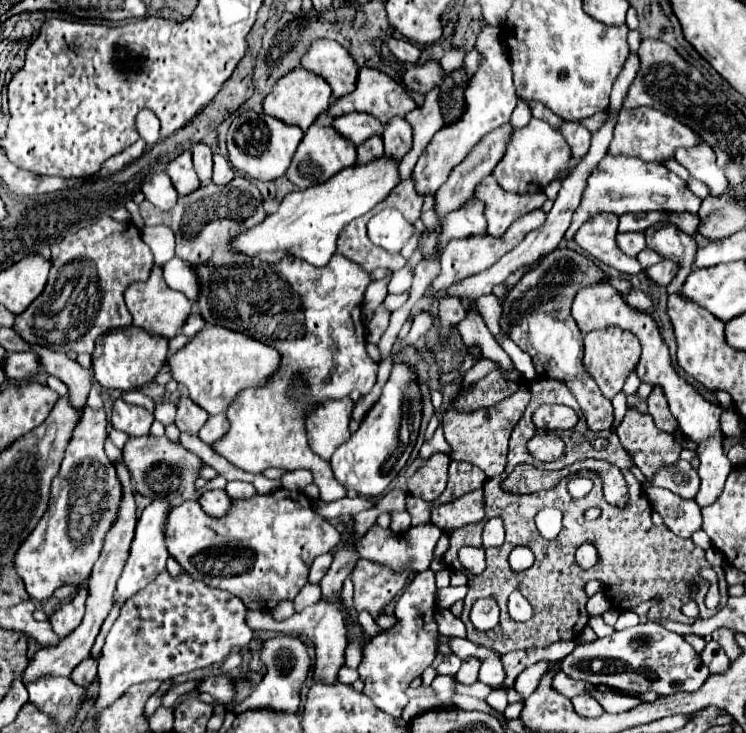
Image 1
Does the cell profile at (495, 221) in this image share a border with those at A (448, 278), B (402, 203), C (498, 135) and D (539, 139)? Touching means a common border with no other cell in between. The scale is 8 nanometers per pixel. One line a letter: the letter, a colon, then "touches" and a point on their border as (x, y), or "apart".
A: touches (512, 223)
B: apart
C: touches (478, 183)
D: touches (510, 191)

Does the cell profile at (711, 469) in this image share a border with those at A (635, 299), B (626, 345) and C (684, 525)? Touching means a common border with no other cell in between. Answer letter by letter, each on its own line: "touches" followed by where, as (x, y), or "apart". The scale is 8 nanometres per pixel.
A: touches (635, 307)
B: touches (627, 331)
C: touches (697, 503)

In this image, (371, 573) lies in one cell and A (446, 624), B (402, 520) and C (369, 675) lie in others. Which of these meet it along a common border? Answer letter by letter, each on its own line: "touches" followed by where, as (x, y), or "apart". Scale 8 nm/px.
A: apart
B: apart
C: touches (399, 592)

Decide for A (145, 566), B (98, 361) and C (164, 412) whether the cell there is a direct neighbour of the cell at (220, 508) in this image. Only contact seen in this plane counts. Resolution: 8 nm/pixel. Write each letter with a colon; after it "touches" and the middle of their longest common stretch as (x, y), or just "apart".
A: apart
B: apart
C: apart

